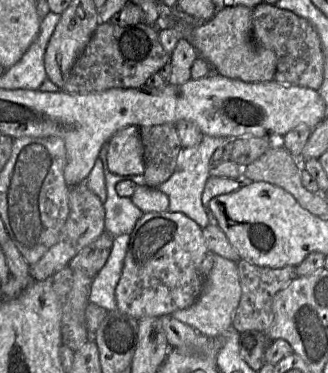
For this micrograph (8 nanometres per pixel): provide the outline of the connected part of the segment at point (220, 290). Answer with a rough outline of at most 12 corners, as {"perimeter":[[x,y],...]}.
{"perimeter":[[214,254],[197,300],[171,316],[209,338],[233,328],[237,262]]}

